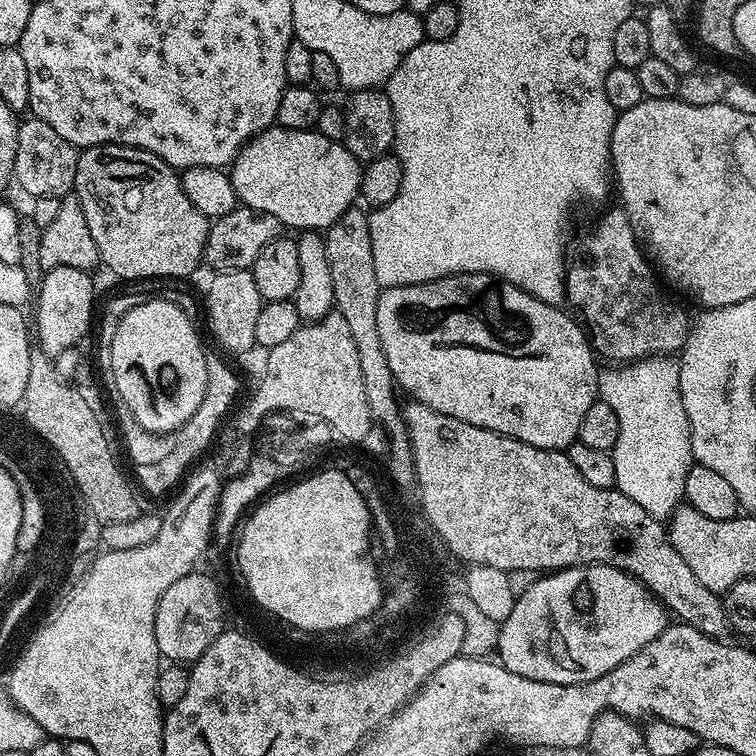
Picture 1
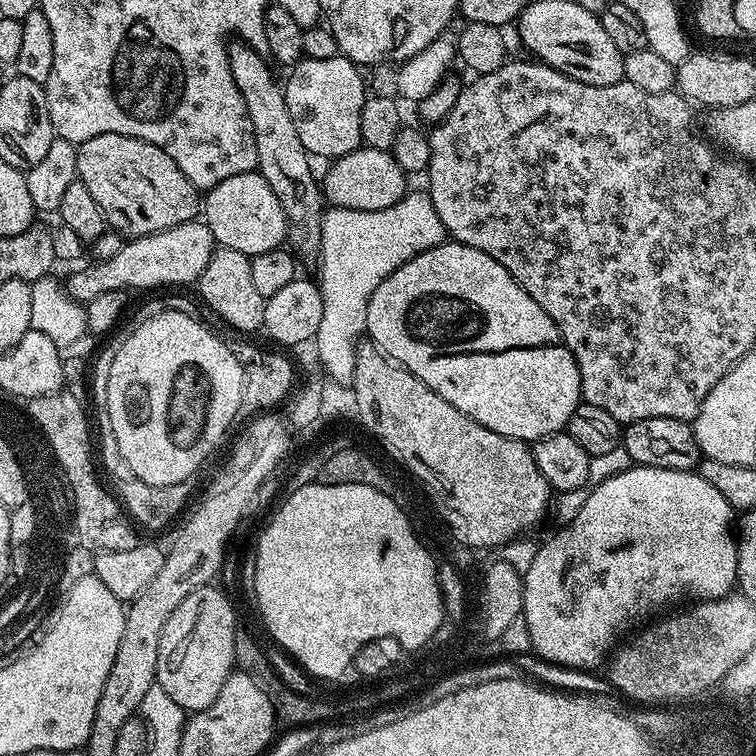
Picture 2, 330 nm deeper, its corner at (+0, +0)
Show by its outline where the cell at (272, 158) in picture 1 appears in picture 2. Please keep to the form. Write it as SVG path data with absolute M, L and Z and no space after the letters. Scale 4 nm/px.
M359 147L350 154L340 156L327 165L328 173L322 176L324 199L331 207L346 210L386 210L406 194L409 177L398 166L391 151Z

